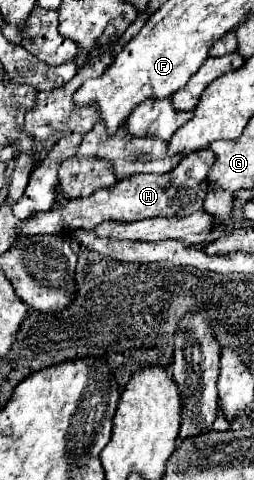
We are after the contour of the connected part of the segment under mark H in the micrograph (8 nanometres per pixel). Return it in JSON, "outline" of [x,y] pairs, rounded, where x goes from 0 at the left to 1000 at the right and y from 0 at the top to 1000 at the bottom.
{"outline":[[[791,310],[768,315],[760,323],[736,323],[673,360],[657,365],[516,365],[484,377],[461,377],[437,394],[390,394],[350,410],[319,415],[272,415],[240,431],[217,431],[209,440],[146,444],[138,452],[83,460],[67,469],[75,490],[264,490],[287,477],[366,477],[382,465],[406,460],[555,460],[587,452],[720,452],[752,448],[760,440],[799,435],[807,419],[807,390],[799,381],[815,377],[815,356],[846,340],[839,315],[831,310]]]}

